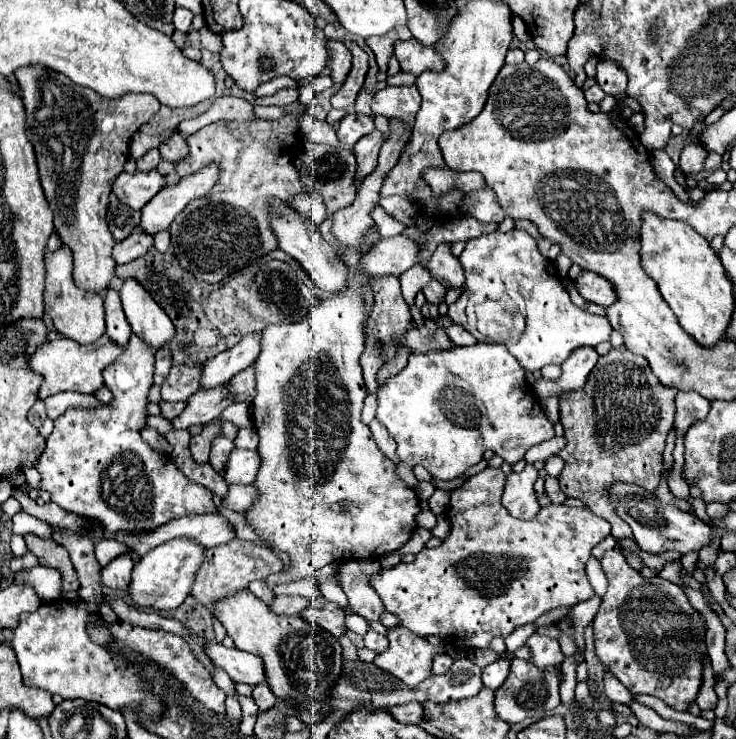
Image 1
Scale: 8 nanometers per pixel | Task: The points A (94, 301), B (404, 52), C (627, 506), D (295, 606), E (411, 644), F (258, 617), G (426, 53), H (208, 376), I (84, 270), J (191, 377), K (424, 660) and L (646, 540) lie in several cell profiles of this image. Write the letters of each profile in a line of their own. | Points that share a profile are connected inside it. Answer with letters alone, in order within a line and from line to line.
A
B G
C L
D
E K
F
H
I
J

